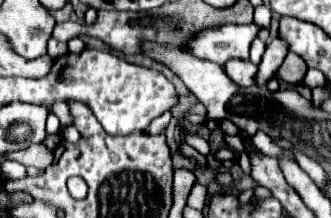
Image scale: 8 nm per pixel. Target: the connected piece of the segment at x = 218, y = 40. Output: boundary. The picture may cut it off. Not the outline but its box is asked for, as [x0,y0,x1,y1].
[189,22,261,66]

